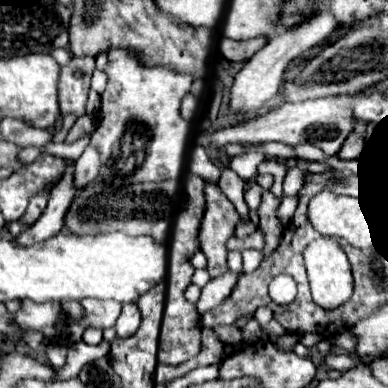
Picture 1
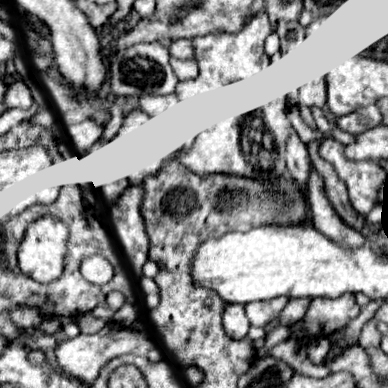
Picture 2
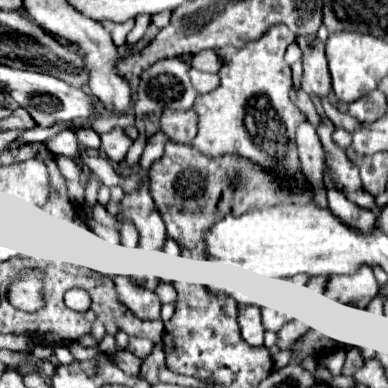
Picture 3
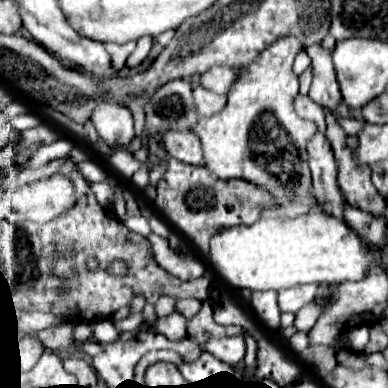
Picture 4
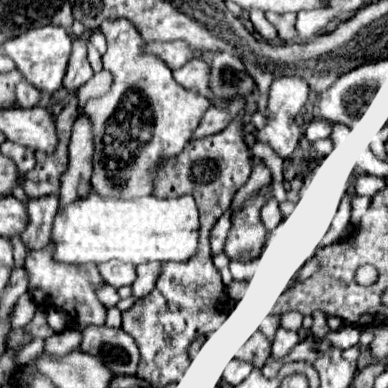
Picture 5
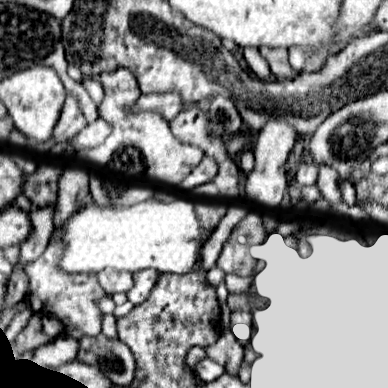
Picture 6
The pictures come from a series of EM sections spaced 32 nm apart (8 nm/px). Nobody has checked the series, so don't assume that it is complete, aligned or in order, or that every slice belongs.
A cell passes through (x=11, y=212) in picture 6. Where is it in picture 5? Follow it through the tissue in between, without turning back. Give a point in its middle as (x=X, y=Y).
(x=5, y=216)

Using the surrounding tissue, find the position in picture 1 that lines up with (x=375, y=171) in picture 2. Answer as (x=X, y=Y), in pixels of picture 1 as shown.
(x=0, y=184)

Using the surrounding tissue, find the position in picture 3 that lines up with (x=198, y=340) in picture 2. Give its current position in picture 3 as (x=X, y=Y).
(x=217, y=350)

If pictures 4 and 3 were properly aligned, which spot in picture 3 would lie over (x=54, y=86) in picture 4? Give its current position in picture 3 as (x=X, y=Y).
(x=53, y=59)

